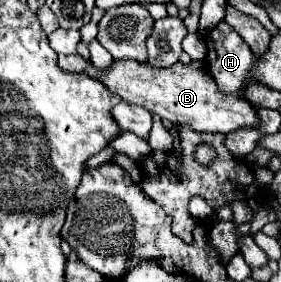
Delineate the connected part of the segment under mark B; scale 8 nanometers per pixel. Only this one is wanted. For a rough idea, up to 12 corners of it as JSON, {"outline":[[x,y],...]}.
{"outline":[[58,56],[128,104],[196,132],[258,128],[250,102],[222,94],[206,62],[98,70]]}

